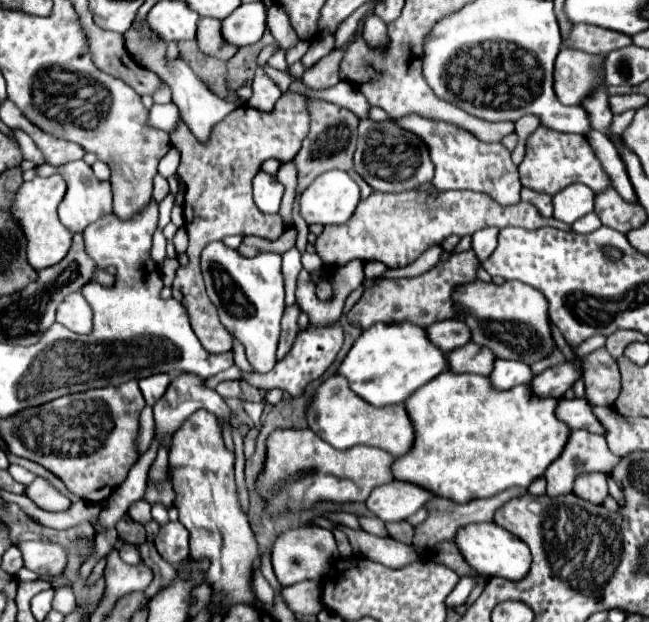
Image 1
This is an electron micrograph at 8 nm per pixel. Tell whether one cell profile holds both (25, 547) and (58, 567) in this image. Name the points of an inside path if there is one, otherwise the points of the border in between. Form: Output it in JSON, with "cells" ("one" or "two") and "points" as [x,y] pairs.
{"cells":"one","points":[[42,559]]}

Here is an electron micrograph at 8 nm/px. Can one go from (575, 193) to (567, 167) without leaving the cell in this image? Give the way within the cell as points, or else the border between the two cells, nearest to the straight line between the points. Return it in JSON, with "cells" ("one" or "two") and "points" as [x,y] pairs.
{"cells":"two","points":[[552,197],[573,183],[585,184],[595,194]]}

